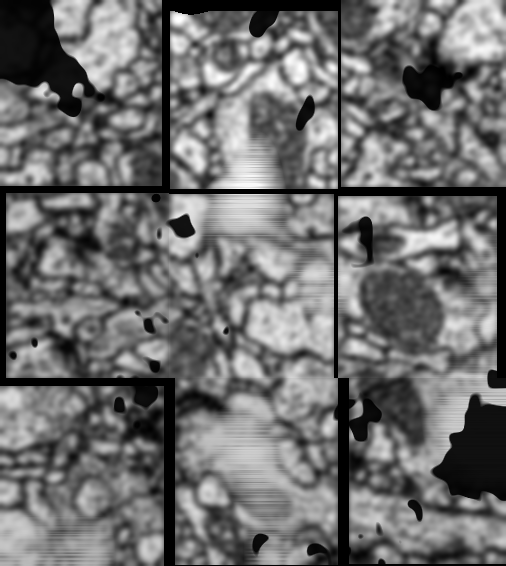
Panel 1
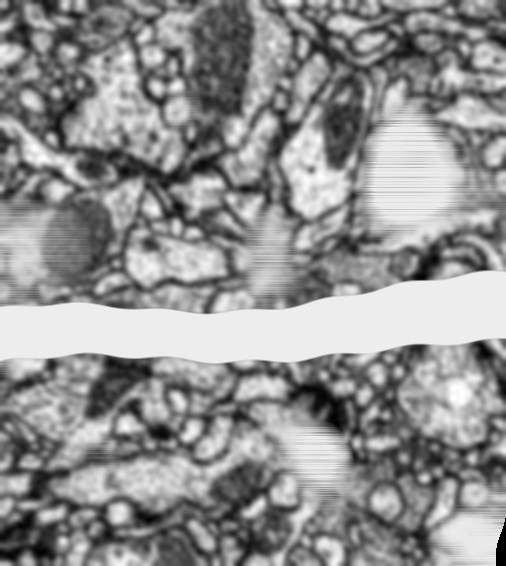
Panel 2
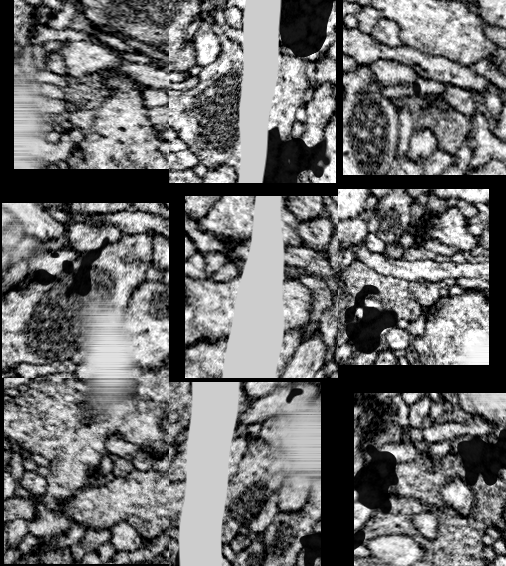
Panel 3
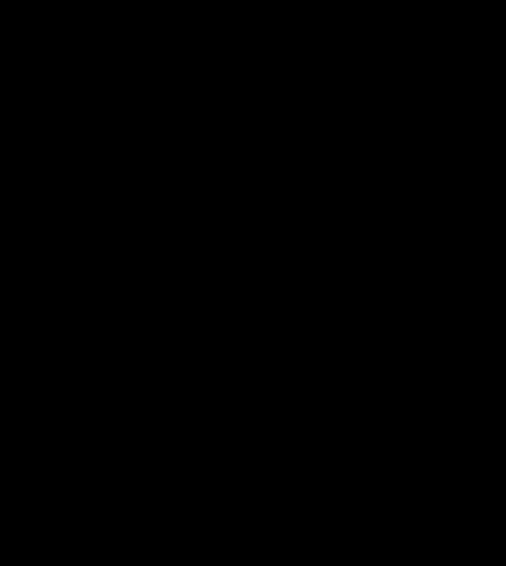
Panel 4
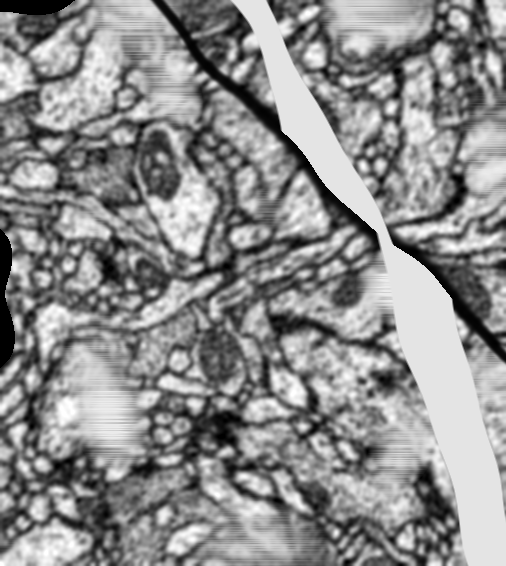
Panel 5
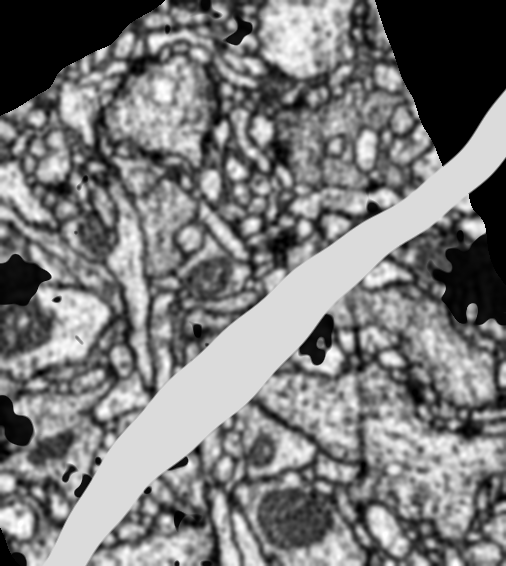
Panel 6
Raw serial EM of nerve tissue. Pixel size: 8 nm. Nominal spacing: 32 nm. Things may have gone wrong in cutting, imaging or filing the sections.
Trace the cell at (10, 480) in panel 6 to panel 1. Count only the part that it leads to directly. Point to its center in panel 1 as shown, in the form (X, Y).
(296, 71)

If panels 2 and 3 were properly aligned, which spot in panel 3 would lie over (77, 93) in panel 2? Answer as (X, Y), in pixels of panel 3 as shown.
(80, 139)

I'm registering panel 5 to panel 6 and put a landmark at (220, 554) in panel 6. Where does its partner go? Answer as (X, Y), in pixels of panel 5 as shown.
(441, 213)

